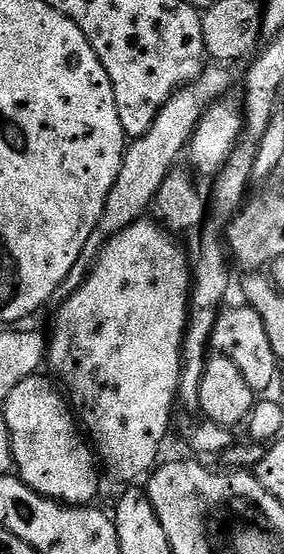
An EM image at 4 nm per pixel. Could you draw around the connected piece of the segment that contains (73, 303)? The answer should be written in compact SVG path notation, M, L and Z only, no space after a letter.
M139 219L124 227L124 231L109 238L97 250L95 257L98 258L90 273L88 269L82 284L59 307L54 326L48 332L46 351L49 372L64 390L105 472L107 469L112 476L130 481L126 483L137 482L134 480L141 473L149 474L155 468L158 452L166 441L170 416L178 401L182 340L192 292L192 265L188 259L186 262L181 247L174 242L177 240L157 220L146 220Z

